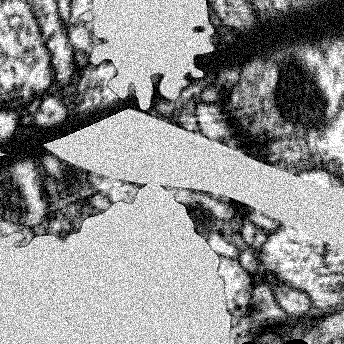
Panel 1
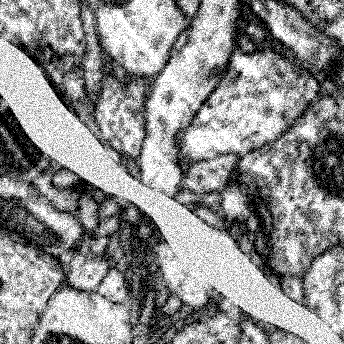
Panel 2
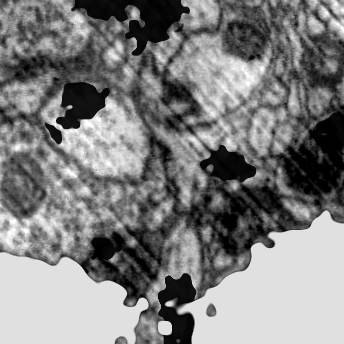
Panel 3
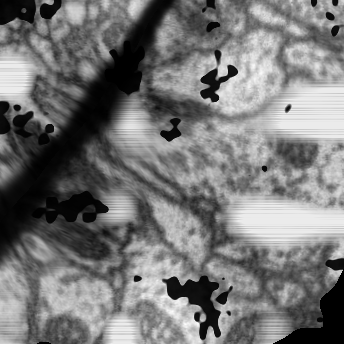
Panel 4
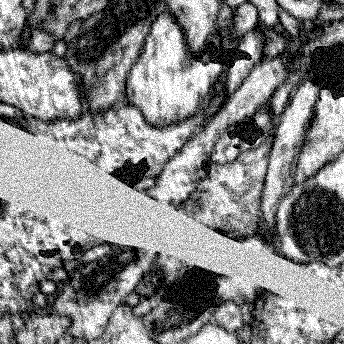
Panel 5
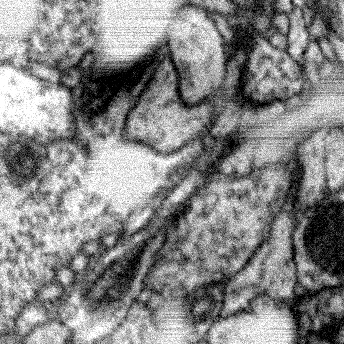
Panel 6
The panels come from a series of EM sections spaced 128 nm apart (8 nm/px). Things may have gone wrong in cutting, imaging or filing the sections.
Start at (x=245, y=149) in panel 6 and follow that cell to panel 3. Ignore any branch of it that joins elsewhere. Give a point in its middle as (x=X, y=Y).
(x=260, y=134)

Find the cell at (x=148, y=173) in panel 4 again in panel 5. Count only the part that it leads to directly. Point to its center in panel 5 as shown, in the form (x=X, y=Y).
(x=97, y=252)

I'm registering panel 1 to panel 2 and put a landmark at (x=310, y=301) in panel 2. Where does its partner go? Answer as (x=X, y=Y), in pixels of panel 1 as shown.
(x=291, y=269)

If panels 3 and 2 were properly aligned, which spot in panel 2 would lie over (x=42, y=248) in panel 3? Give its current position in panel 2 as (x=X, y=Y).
(x=310, y=224)

